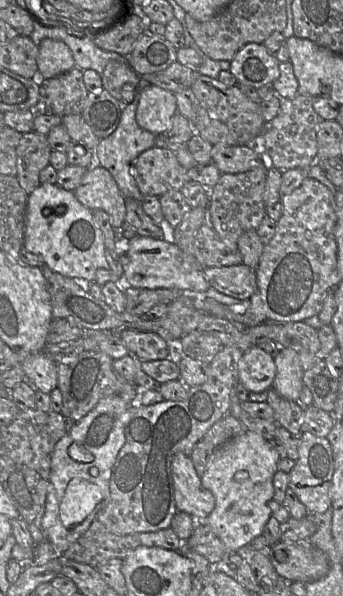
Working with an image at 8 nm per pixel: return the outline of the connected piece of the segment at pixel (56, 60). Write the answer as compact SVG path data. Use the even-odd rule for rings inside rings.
M43 39L38 49L38 79L53 78L75 67L70 48L60 40Z

